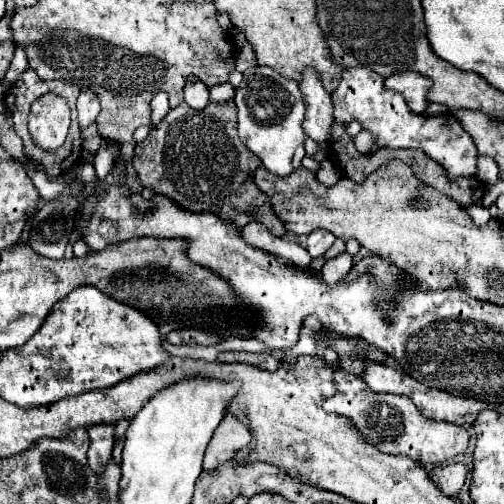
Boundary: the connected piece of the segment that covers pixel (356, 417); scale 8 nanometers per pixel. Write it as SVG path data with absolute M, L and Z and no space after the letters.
M343 369L335 371L335 385L337 393L323 403L323 409L347 417L353 423L353 427L361 433L361 437L367 443L375 445L381 453L407 455L417 463L431 465L453 459L467 449L469 433L465 427L423 417L419 409L415 409L415 405L403 395L373 393L363 385L363 381L357 375L347 373Z

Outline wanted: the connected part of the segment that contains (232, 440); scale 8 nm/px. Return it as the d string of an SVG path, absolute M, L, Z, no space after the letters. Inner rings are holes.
M225 415L209 441L203 469L205 471L217 469L221 463L233 459L235 451L239 451L249 441L251 441L249 429L245 425L241 425L239 421L235 421L233 415Z

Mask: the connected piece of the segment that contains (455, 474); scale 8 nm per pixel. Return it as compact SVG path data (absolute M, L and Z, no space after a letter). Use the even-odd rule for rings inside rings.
M447 463L447 465L435 465L429 477L435 481L435 485L445 493L455 497L459 489L465 483L465 473L467 469L461 463Z

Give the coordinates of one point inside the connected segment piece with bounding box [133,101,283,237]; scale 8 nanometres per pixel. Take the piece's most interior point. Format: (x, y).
(195, 157)

